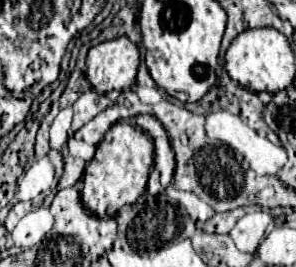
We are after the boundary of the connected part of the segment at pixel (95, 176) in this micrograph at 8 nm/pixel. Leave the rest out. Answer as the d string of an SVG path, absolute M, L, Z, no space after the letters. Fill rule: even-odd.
M125 121L115 123L107 131L103 141L97 145L93 161L85 167L81 185L83 205L99 217L115 215L123 205L133 205L147 191L147 179L153 169L153 157L153 139L141 127L133 127Z

